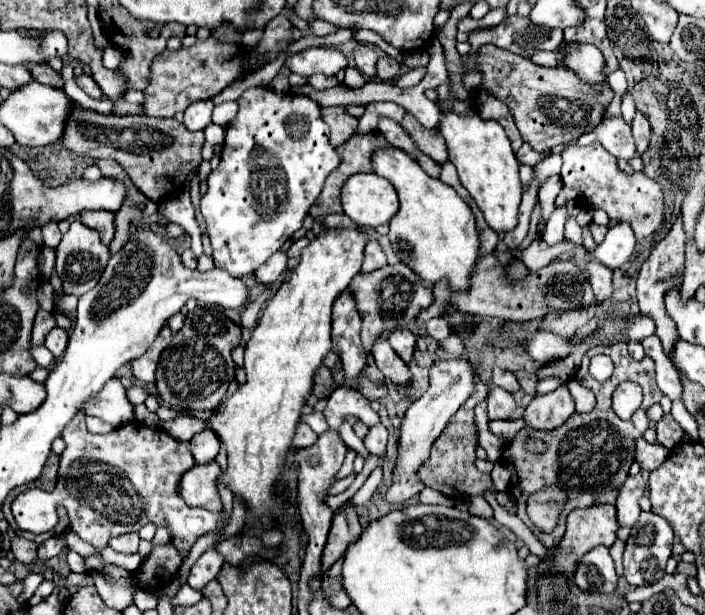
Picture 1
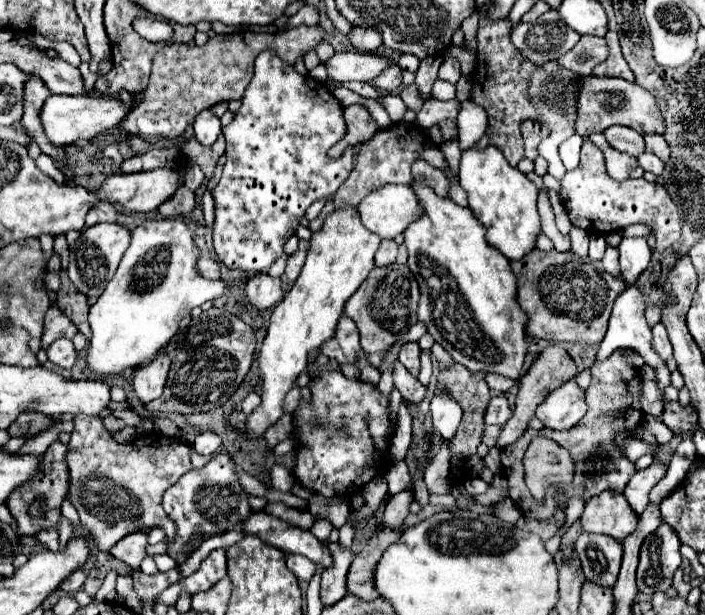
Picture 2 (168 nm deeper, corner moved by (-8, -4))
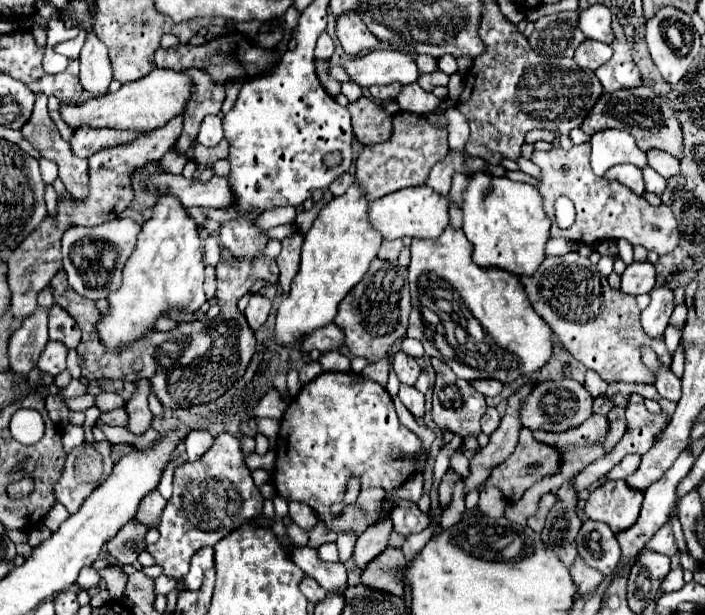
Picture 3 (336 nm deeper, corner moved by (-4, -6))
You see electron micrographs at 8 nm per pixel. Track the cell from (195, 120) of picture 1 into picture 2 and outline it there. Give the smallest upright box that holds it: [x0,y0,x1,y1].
[194,109,222,145]

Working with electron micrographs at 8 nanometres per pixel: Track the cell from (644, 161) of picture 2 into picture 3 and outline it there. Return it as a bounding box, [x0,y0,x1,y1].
[644,167,666,195]

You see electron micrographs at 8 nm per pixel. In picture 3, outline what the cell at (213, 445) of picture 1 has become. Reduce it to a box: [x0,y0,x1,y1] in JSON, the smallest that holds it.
[186,429,214,461]

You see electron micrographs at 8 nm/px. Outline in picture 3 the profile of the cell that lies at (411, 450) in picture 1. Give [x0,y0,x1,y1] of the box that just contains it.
[354,519,392,571]

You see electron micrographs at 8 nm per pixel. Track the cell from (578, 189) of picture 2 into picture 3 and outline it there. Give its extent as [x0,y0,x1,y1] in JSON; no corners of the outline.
[530,143,680,255]

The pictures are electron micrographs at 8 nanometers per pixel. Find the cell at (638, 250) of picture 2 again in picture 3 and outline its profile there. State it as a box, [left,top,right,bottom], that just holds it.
[622,263,656,295]

